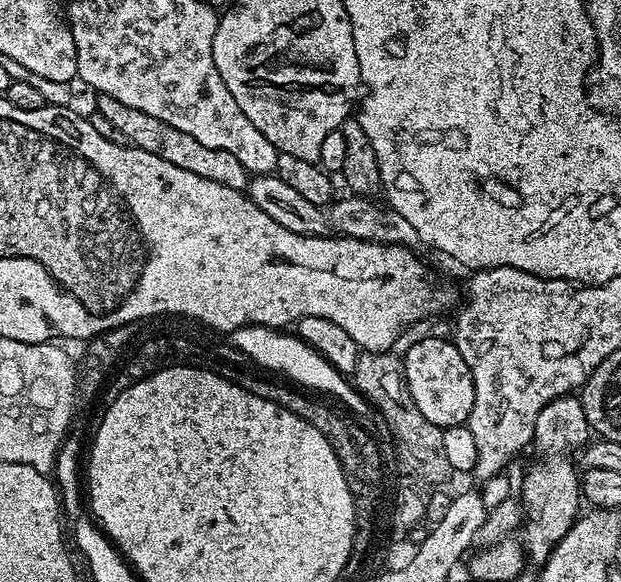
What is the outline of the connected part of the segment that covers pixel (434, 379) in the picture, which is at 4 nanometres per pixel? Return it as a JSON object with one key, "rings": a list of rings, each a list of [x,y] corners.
{"rings":[[[422,338],[412,343],[404,353],[404,369],[408,392],[412,392],[416,408],[420,408],[420,413],[432,420],[432,424],[445,428],[469,423],[474,399],[472,372],[468,372],[468,364],[464,364],[464,356],[460,356],[453,341]]]}

